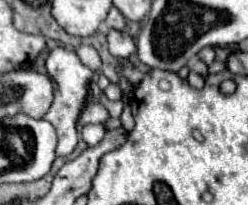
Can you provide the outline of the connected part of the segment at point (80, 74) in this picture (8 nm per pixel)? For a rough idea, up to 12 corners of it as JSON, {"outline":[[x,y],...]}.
{"outline":[[76,52],[46,56],[54,100],[44,114],[58,132],[56,156],[78,144],[76,122],[92,70]]}

